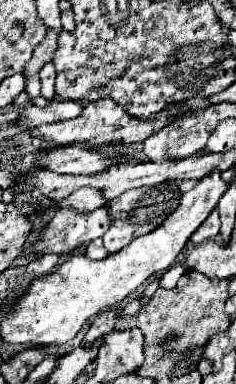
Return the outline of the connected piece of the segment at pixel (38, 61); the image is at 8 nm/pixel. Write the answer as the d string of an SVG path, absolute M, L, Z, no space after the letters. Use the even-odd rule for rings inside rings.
M48 30L46 36L44 36L44 40L36 46L34 58L30 58L30 62L26 64L24 76L36 74L46 62L50 62L52 60L52 54L56 52L56 46L58 46L58 34L56 34L56 30Z

